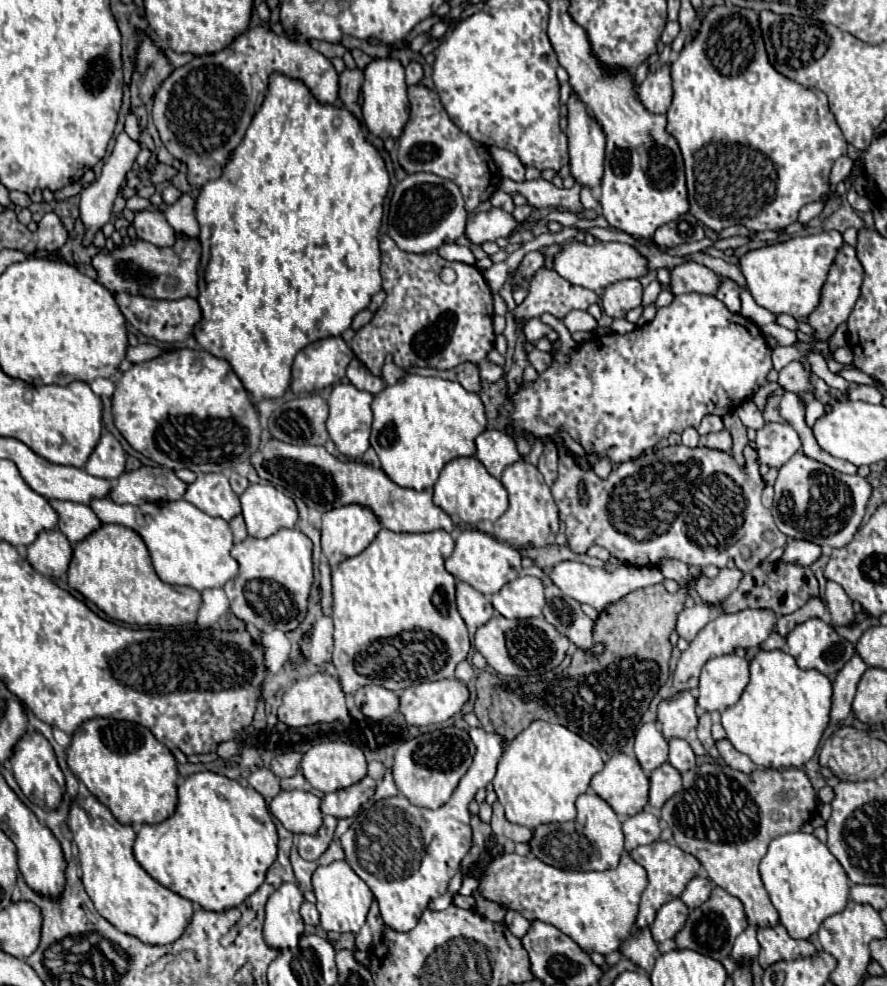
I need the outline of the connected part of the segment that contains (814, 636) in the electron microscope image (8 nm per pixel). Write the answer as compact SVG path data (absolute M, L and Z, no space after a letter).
M810 618L804 624L798 624L788 636L786 636L786 644L790 650L790 656L796 658L796 664L802 670L814 668L818 672L822 672L824 676L836 676L844 664L850 660L850 656L854 656L856 648L852 642L848 642L846 638L842 638L834 626L830 626L828 622L820 620L820 618Z

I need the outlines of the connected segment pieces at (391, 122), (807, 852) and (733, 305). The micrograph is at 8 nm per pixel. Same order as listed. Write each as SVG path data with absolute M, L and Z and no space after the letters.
M382 58L368 64L364 70L364 124L372 136L378 136L382 140L386 138L400 138L402 128L406 128L406 120L410 118L410 106L406 96L406 82L404 82L404 68L394 58Z
M792 832L774 838L760 862L760 874L780 922L792 938L810 938L824 918L842 912L850 898L850 880L846 880L842 864L814 834Z
M722 278L722 284L720 284L720 288L718 288L716 298L722 300L730 312L740 312L738 292L740 292L740 288L738 288L736 282L732 282L730 278Z

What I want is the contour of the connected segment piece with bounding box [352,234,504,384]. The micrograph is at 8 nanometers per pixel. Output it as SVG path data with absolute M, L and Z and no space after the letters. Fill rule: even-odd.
M388 234L380 238L380 252L386 302L374 318L356 332L352 340L354 356L378 378L382 376L386 356L392 356L394 364L404 370L450 370L472 362L480 368L482 382L498 382L504 370L488 360L496 336L490 324L490 314L494 314L492 296L482 272L470 264L448 262L436 252L408 254L400 250ZM442 266L454 268L458 278L452 284L440 280Z

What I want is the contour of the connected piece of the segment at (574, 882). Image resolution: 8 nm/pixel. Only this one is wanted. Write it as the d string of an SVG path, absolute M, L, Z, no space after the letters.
M498 854L494 856L488 866L484 868L482 876L478 878L478 892L504 908L516 910L524 914L528 920L542 920L554 924L566 936L570 936L584 952L588 954L610 954L620 948L620 944L630 936L632 924L638 914L640 894L646 888L646 870L636 864L628 854L622 854L618 868L606 872L566 872L548 864L542 864L538 858L528 858L520 854Z

